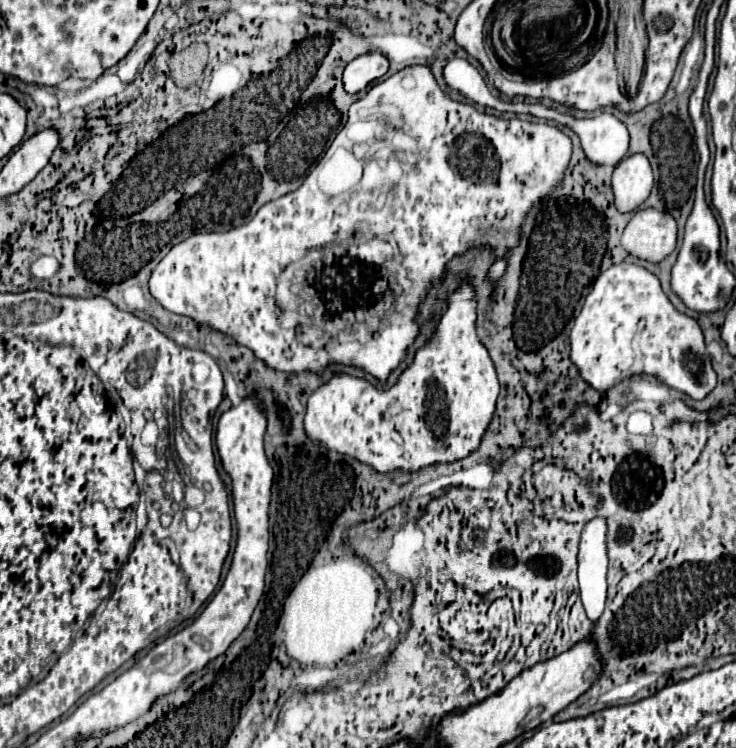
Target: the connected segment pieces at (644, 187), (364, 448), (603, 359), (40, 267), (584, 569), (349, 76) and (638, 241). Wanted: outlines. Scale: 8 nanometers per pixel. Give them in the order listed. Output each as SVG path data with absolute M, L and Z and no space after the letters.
M646 155L624 157L614 167L614 203L620 211L632 211L650 195L654 177Z
M468 275L458 277L458 287L446 295L446 305L432 339L416 351L412 363L390 389L378 389L366 379L348 373L334 373L330 381L322 383L308 399L304 419L306 435L326 449L352 455L372 465L380 473L394 469L418 471L432 463L452 463L472 453L492 419L500 385L490 353L476 331L476 287Z
M618 263L598 275L570 331L570 347L570 359L580 369L582 379L598 391L606 391L614 383L636 373L656 375L662 383L690 395L692 399L704 399L716 385L716 373L706 355L698 321L680 313L662 291L658 277L638 263Z
M40 255L32 265L30 265L30 271L34 277L38 279L48 279L52 277L56 271L58 271L58 261L54 257L48 257L48 255Z
M604 517L586 521L578 551L578 583L580 597L588 619L596 625L606 603L606 573L608 573L608 523Z
M370 51L356 59L352 59L344 69L344 89L348 93L360 93L372 81L384 77L388 73L388 59L378 53Z
M654 207L638 209L624 229L624 249L644 261L658 263L676 247L676 219Z

